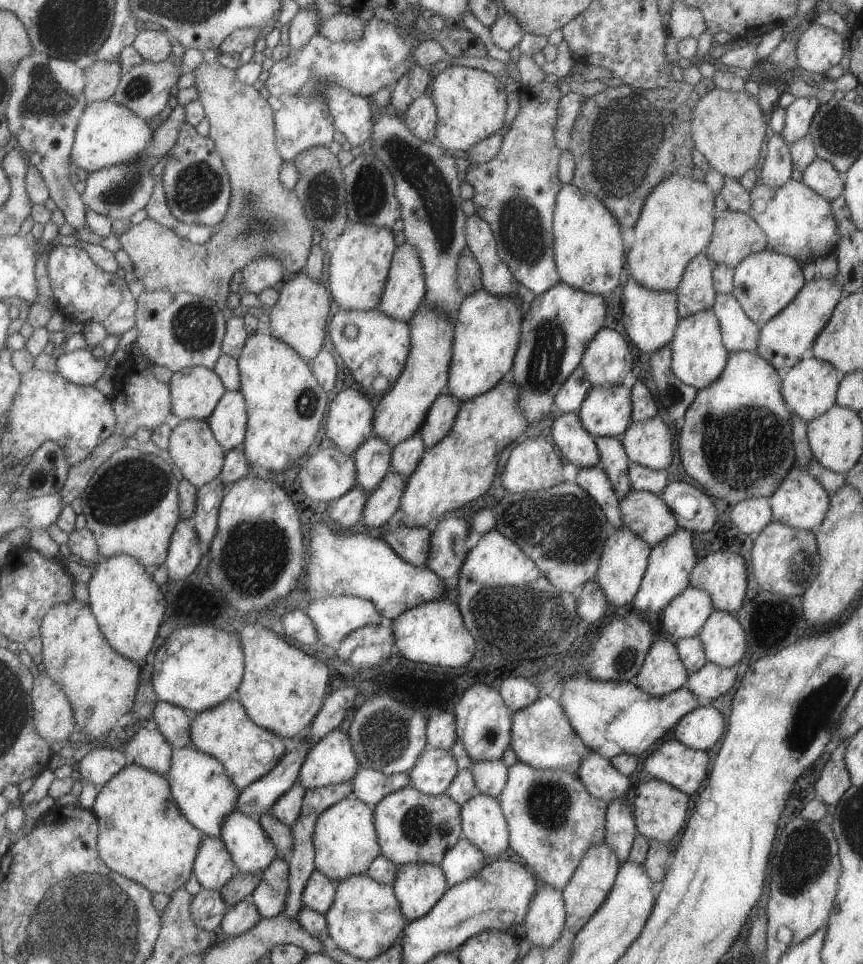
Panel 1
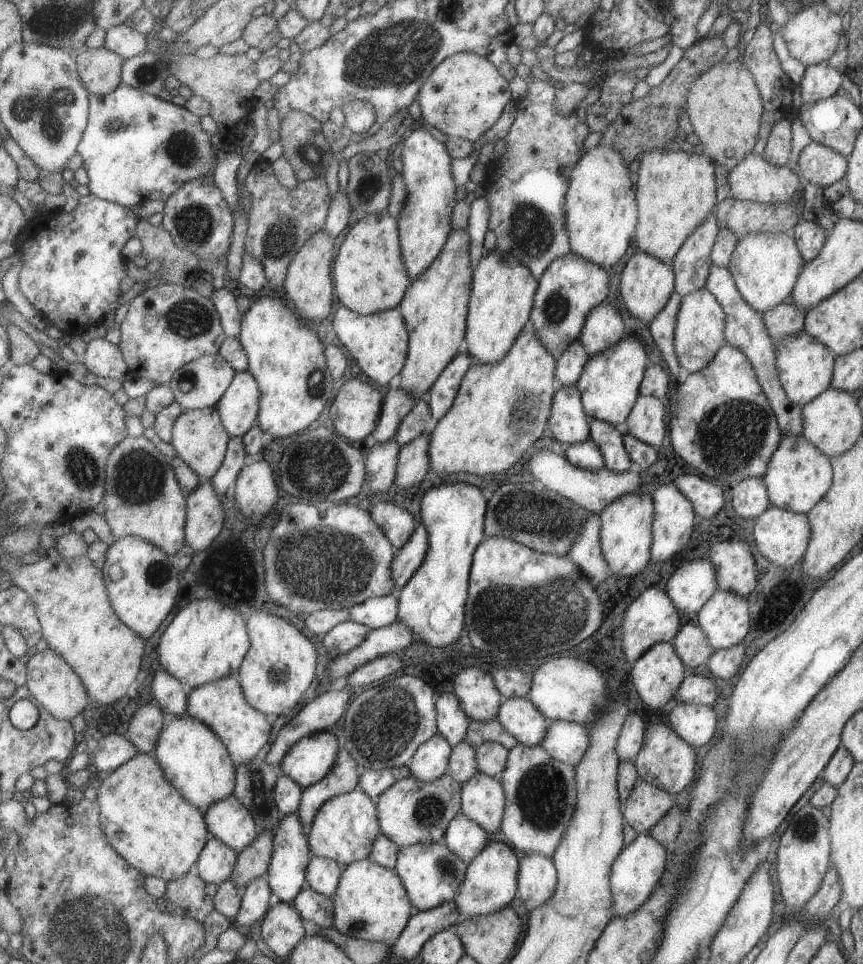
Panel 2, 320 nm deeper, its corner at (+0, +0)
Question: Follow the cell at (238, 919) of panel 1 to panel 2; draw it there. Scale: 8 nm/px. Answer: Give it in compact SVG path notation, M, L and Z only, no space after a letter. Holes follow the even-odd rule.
M265 876L253 879L244 888L239 912L234 916L233 921L238 927L261 921L272 900L272 892Z

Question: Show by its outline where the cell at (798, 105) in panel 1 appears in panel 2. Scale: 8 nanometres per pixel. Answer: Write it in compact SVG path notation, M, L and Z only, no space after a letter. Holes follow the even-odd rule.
M827 61L804 67L800 79L802 102L811 104L835 95L841 84L841 74Z

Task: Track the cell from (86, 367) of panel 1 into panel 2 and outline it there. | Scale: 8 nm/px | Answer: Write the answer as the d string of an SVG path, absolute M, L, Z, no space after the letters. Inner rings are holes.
M105 337L92 339L87 343L81 362L88 372L95 374L98 378L117 378L122 382L130 378L119 347L107 341Z

